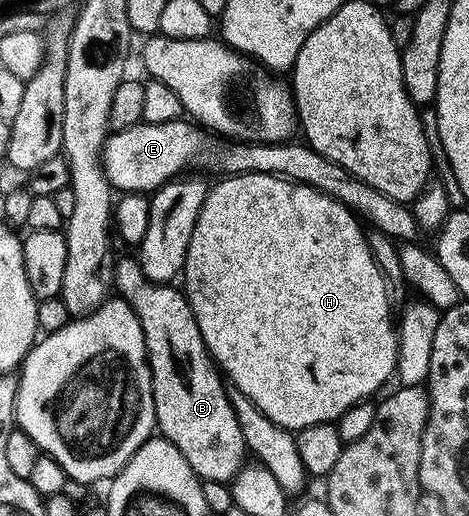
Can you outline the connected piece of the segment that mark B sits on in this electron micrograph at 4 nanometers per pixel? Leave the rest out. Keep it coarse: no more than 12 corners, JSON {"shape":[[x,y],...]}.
{"shape":[[140,261],[111,284],[143,326],[156,431],[202,481],[247,463],[184,291]]}

